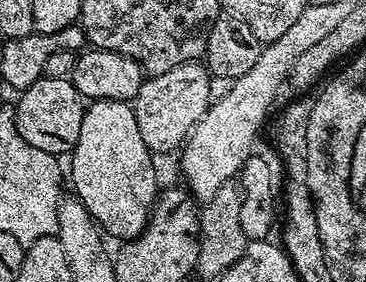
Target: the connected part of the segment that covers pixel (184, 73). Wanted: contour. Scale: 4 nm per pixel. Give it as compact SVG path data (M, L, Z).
M200 61L179 64L179 68L171 68L171 72L146 77L131 105L143 144L147 144L154 155L161 156L173 149L176 151L193 133L197 121L209 111L215 94L212 84L208 66Z

